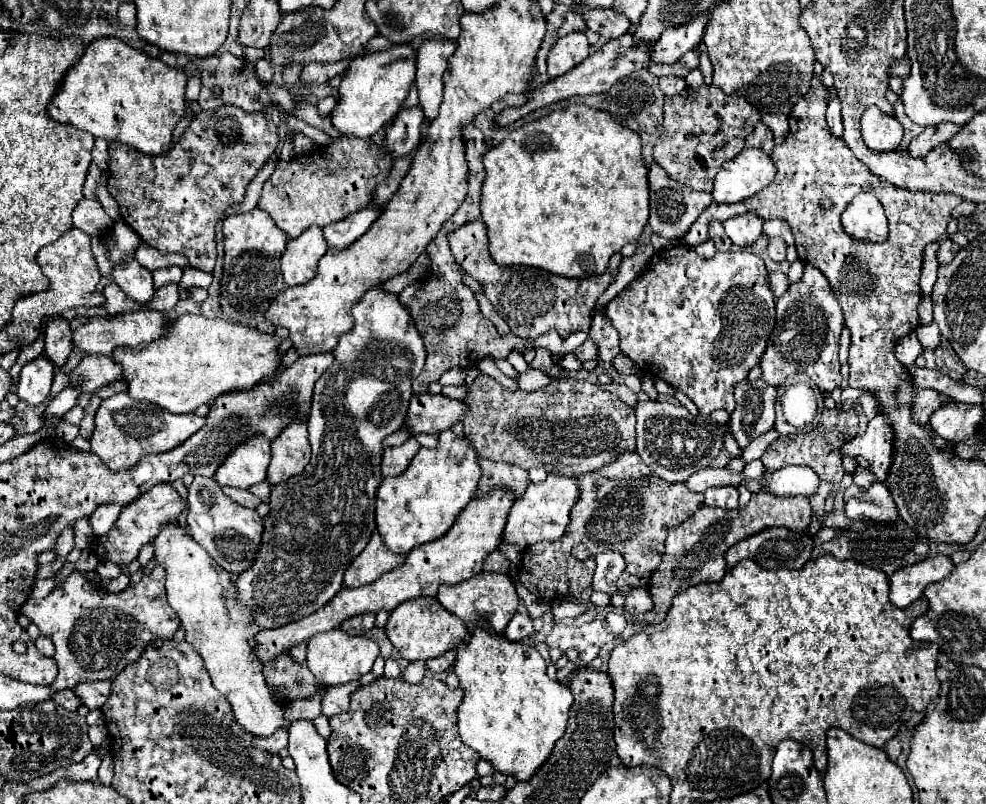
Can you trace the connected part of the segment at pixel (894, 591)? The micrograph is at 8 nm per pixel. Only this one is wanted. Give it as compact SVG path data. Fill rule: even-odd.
M947 555L927 557L919 563L907 565L891 575L889 601L897 607L907 607L923 595L923 589L929 583L949 577L953 571L953 561Z

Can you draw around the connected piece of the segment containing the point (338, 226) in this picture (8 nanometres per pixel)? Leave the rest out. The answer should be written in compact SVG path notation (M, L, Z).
M369 205L339 223L331 223L331 225L323 227L323 237L327 241L327 247L331 247L331 249L349 247L371 227L371 223L379 217L379 213L381 213L379 207Z

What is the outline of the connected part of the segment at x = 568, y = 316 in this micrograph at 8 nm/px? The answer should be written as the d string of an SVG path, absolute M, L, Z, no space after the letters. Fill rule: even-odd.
M481 219L469 221L463 227L455 229L449 237L449 247L457 263L463 267L463 271L483 285L487 299L493 303L495 311L509 323L511 331L523 339L535 339L547 333L549 329L555 329L563 339L573 331L587 333L591 329L593 309L603 291L617 277L621 265L621 253L615 253L609 261L607 273L587 279L567 279L537 267L523 267L523 265L503 267L489 257L487 229Z

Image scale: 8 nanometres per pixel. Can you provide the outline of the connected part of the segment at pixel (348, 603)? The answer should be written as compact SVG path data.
M495 489L489 495L473 497L471 503L459 513L455 525L437 541L425 543L423 547L415 547L403 563L403 567L397 567L395 571L387 571L387 575L381 575L375 583L347 589L343 587L327 607L321 607L315 611L315 615L307 615L295 623L283 625L279 629L259 631L255 635L255 657L259 657L259 663L267 663L269 659L275 659L283 653L289 653L291 647L309 641L315 633L331 631L339 627L345 619L351 619L355 615L363 613L379 613L379 611L393 611L399 603L415 599L415 597L435 597L439 585L443 583L459 583L465 579L471 579L483 571L483 561L487 555L491 555L499 543L503 541L503 531L507 523L509 509L513 505L513 493Z

